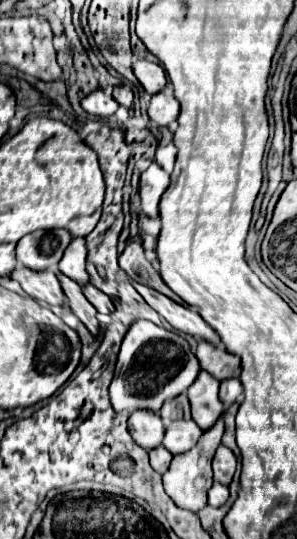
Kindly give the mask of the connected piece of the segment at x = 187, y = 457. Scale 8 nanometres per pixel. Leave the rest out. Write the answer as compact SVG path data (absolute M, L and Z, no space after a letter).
M223 418L217 420L217 424L209 430L203 432L201 440L197 442L197 446L193 448L193 452L185 452L181 456L175 456L171 462L169 472L163 474L163 486L165 492L171 496L171 500L183 508L189 510L193 514L199 514L199 510L203 510L207 506L207 490L213 484L213 472L211 472L211 460L213 460L213 452L217 450L219 442L223 436Z

